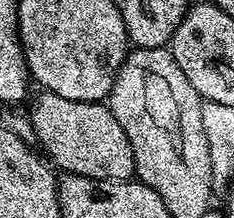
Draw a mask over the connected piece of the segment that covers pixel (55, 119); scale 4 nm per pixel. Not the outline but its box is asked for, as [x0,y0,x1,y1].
[29,90,135,180]

